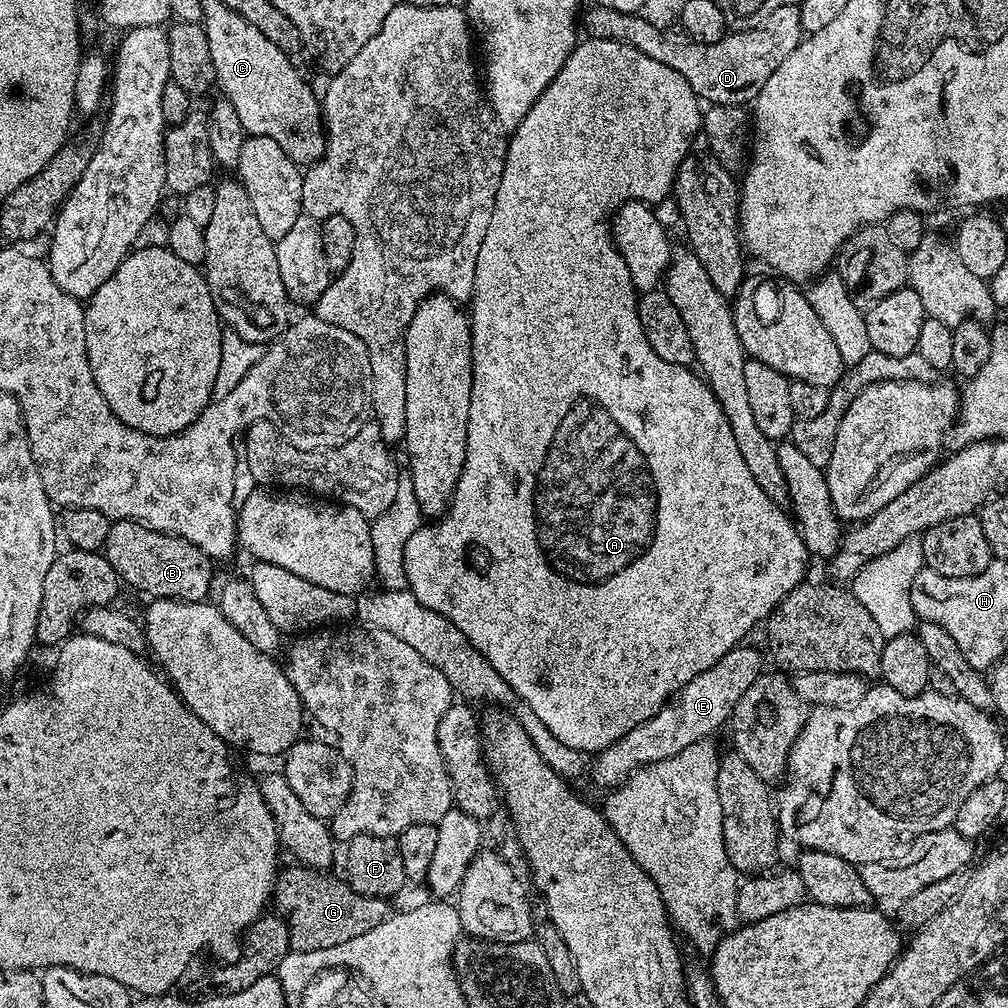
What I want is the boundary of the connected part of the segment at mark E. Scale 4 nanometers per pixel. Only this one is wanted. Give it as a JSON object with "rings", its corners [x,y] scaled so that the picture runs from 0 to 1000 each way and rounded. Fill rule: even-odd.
{"rings":[[[726,643],[704,665],[696,665],[688,675],[675,684],[670,690],[664,690],[641,716],[629,720],[613,736],[609,736],[586,755],[585,770],[599,784],[611,783],[627,767],[638,762],[640,758],[652,758],[669,748],[677,748],[681,740],[688,740],[693,734],[703,733],[714,721],[723,717],[728,700],[740,685],[756,670],[759,652],[750,643]]]}

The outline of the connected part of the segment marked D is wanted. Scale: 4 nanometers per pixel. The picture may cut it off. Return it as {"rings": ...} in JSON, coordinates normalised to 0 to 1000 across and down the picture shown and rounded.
{"rings":[[[789,3],[784,6],[774,6],[772,10],[768,10],[768,14],[756,18],[756,22],[752,22],[752,26],[748,26],[744,31],[723,31],[715,40],[707,44],[688,44],[682,38],[670,40],[669,37],[663,36],[667,34],[660,34],[656,29],[645,26],[645,22],[640,20],[638,15],[617,10],[605,10],[601,6],[584,6],[584,8],[578,9],[577,32],[580,37],[589,40],[608,40],[621,46],[629,46],[629,50],[635,50],[637,54],[641,54],[641,58],[649,58],[649,62],[655,62],[657,65],[663,65],[665,69],[672,71],[681,79],[685,89],[688,89],[690,96],[702,105],[745,104],[749,100],[750,94],[756,89],[756,85],[760,85],[760,77],[764,77],[764,73],[768,73],[768,69],[772,69],[772,65],[776,65],[776,62],[784,54],[784,50],[788,50],[796,39],[794,9]]]}

